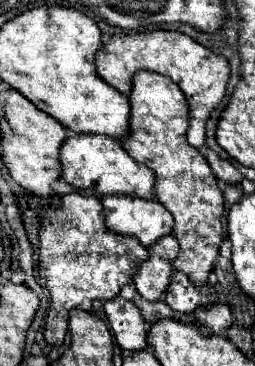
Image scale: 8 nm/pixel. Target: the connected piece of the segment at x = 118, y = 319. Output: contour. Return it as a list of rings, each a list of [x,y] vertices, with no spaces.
[[[116,296],[104,304],[104,312],[120,348],[144,350],[148,346],[148,324],[134,302]]]

